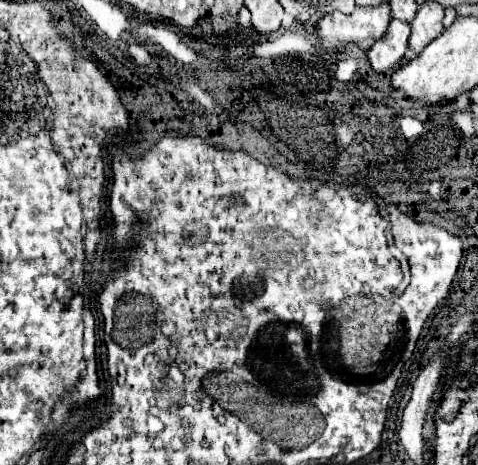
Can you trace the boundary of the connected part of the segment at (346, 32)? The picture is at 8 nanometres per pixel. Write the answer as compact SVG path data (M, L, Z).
M378 5L374 9L356 7L356 11L352 15L344 15L340 11L334 11L332 15L324 15L316 23L316 29L318 29L320 45L326 53L340 53L346 47L346 43L356 45L362 51L368 51L384 35L384 31L388 29L388 23L390 23L390 7L388 5Z

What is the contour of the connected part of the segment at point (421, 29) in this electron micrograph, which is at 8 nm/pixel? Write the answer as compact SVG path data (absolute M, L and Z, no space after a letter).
M428 1L424 5L420 5L414 21L410 23L412 27L412 35L410 35L410 49L418 55L432 39L440 37L444 31L442 25L442 17L444 17L444 7L440 3Z

